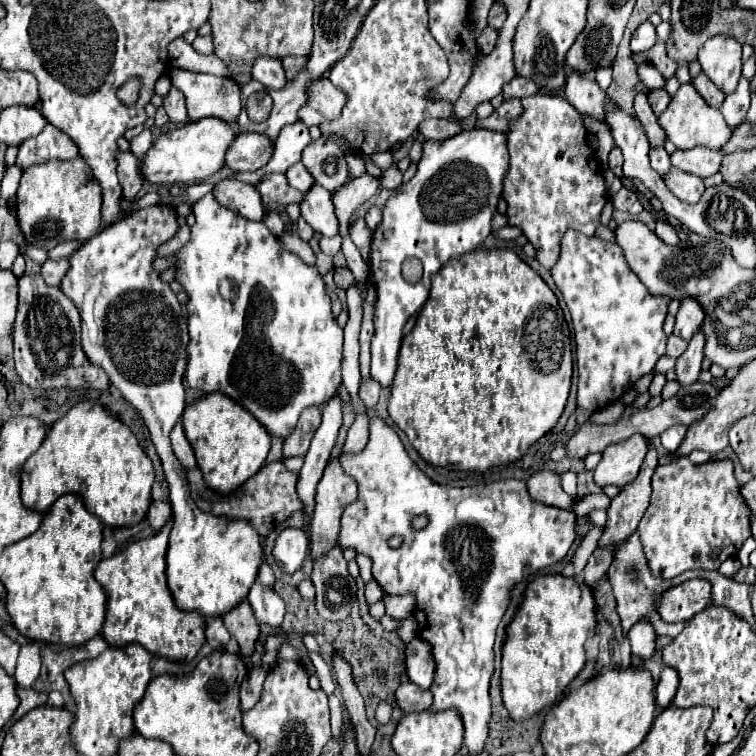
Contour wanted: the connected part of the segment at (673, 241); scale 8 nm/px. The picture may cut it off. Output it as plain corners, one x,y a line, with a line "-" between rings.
657,222
657,228
655,228
655,234
665,242
665,244
669,244
669,246
677,246
679,244
679,238
677,238
677,232
675,232
675,228
671,226
671,224
667,224
667,222

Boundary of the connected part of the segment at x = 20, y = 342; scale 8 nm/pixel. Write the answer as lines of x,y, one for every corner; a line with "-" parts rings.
41,276
19,278
19,306
13,328
15,368
19,378
41,390
51,388
109,388
109,378
103,368
93,366
79,344
81,318
71,300
61,288
51,288

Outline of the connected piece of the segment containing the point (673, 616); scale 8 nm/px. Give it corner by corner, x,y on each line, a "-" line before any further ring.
687,580
675,588
669,588
661,602
659,614
667,622
687,622
697,612
703,612
711,604
711,584
707,580

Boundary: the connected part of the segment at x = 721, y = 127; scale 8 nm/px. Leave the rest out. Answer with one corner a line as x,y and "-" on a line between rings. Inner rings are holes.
683,84
679,88
679,92
671,98
667,110
659,116
659,124
663,126
667,138
679,150
687,150
687,148
695,148
695,146
707,146
711,150
721,150
723,144
727,144
727,140
731,138
731,132
733,132
725,124
721,112
707,106
705,100
695,92
695,88
691,84

